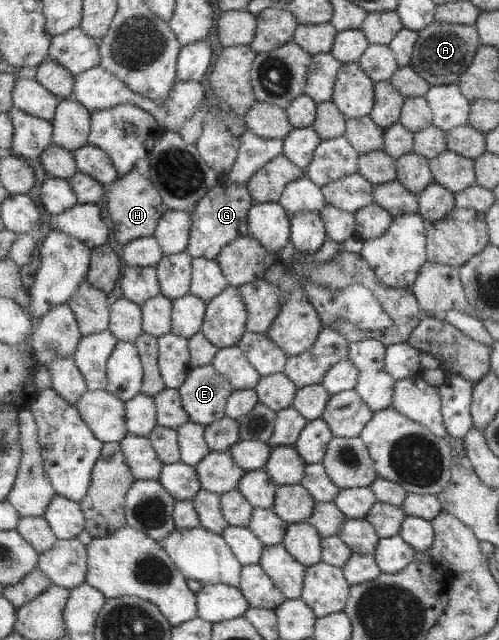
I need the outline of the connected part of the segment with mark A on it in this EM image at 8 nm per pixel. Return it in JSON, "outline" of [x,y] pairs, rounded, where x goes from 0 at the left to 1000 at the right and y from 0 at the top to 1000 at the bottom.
{"outline":[[[878,36],[840,48],[822,103],[866,136],[910,131],[934,117],[966,67],[954,41],[922,36]]]}

